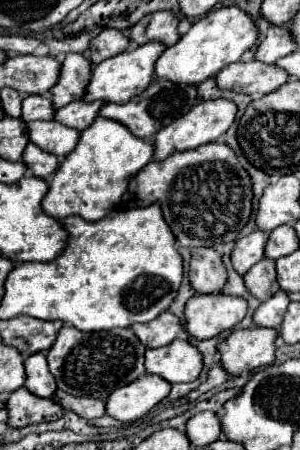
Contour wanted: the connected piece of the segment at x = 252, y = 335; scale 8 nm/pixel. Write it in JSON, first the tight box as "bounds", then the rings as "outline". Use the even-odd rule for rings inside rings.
{"bounds":[219,326,277,376],"outline":[[[255,326],[249,330],[235,330],[219,344],[221,364],[233,376],[239,376],[245,370],[269,366],[275,362],[275,340],[277,330],[273,328]]]}

